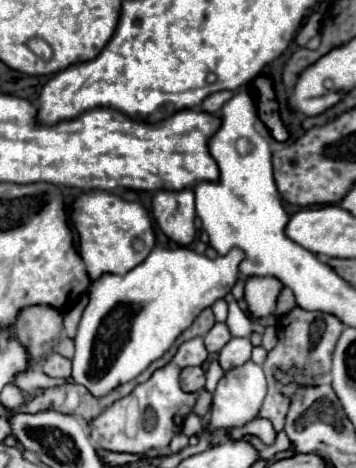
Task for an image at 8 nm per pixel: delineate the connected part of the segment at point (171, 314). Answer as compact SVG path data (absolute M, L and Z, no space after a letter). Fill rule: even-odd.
M187 246L179 248L153 248L151 254L145 258L143 264L135 266L131 272L117 276L117 274L103 274L95 280L89 288L89 304L81 316L75 336L75 356L73 356L73 382L83 384L91 394L105 396L113 388L123 382L137 378L151 362L161 358L175 342L175 338L191 326L191 322L199 316L201 310L213 306L221 300L235 282L239 280L239 264L243 262L245 254L239 248L233 248L225 256L217 256L215 260L207 258L205 254L197 254Z

